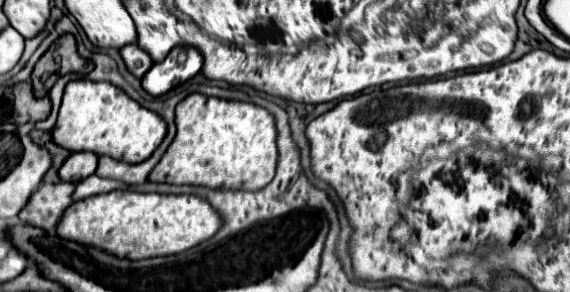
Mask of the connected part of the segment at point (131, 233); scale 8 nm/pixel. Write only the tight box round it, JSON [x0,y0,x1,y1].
[56,191,222,259]

